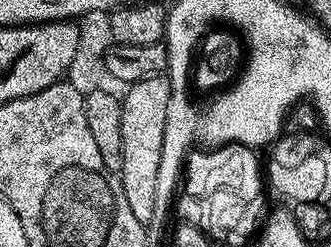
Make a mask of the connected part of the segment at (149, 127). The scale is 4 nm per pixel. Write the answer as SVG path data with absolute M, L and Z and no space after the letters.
M166 75L150 76L141 82L130 85L126 89L127 93L122 93L121 103L121 138L123 139L123 149L121 158L123 163L118 165L117 175L123 182L125 199L129 202L129 210L145 226L150 225L155 209L155 199L157 198L157 170L161 170L161 150L163 149L163 131L167 121L167 107L169 106L169 94L171 93L171 82Z

